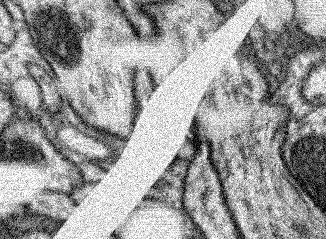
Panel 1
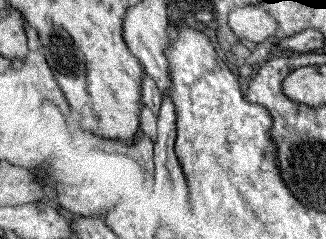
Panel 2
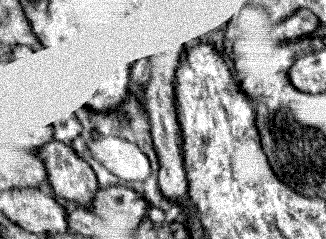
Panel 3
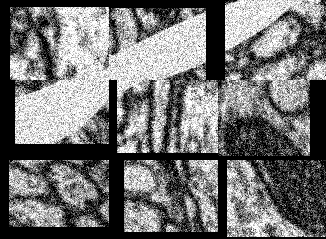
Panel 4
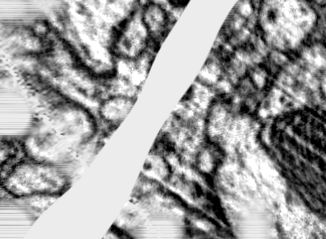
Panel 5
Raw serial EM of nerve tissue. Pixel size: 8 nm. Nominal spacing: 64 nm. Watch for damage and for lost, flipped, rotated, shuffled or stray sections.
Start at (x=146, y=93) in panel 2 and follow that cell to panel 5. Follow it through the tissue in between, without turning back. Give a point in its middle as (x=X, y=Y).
(x=133, y=37)

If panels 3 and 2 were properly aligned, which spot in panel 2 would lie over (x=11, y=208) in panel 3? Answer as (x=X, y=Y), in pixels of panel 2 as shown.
(x=24, y=220)

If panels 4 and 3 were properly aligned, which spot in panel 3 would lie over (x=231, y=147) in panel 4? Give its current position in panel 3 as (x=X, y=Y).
(x=261, y=129)

